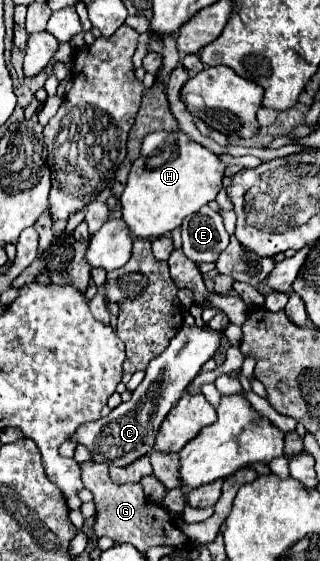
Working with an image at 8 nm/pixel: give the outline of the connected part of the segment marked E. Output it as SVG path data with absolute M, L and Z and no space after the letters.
M202 206L196 214L184 218L182 250L192 262L216 262L226 246L228 232L222 224L222 216L210 206Z

